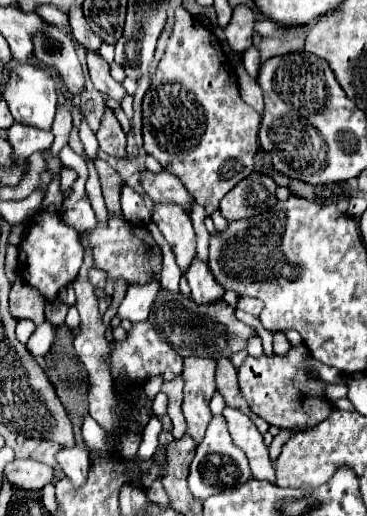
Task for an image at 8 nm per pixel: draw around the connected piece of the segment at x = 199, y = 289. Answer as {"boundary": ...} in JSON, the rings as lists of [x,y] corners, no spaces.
{"boundary":[[[195,256],[195,260],[191,262],[191,268],[187,268],[185,278],[191,286],[191,298],[199,304],[207,304],[213,300],[219,300],[223,296],[223,286],[215,284],[215,278],[211,278],[211,272],[207,268],[207,264],[203,264],[203,260],[199,260]]]}

